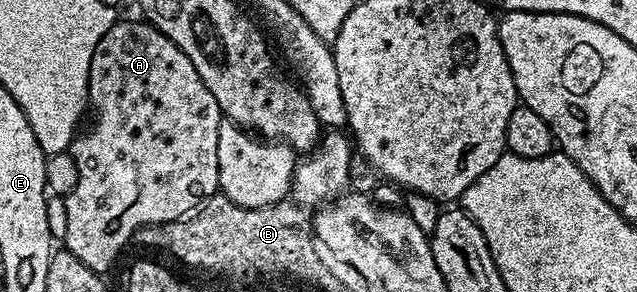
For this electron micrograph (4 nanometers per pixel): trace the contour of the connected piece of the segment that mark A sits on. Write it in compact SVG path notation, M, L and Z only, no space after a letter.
M116 21L111 26L109 33L97 41L97 49L93 49L93 61L89 65L89 81L87 82L87 97L90 110L95 110L95 120L87 132L76 134L71 142L69 152L73 161L77 163L77 185L65 197L67 203L67 243L66 250L77 257L89 269L100 273L106 273L115 263L115 258L123 251L123 246L130 244L135 231L143 226L157 226L159 223L175 222L187 215L190 210L200 206L204 200L210 198L219 191L219 170L217 169L217 133L220 123L224 122L225 116L217 105L217 97L209 93L209 85L201 79L193 61L187 54L173 43L163 32L159 32L147 21L141 23L123 23Z

